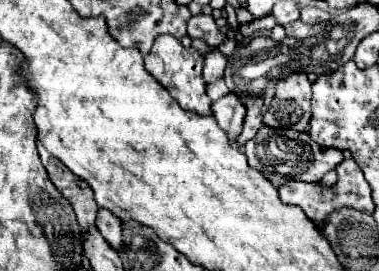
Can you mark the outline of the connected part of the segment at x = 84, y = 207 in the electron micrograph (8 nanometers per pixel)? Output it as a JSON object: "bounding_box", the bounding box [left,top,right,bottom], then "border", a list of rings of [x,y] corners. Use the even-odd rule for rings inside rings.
{"bounding_box":[39,145,99,231],"border":[[[39,145],[39,155],[41,155],[41,161],[43,161],[53,185],[73,205],[81,229],[89,231],[89,227],[95,225],[97,211],[99,211],[99,205],[93,199],[93,191],[87,187],[87,183],[83,183],[83,179],[71,175],[71,171],[67,171],[67,167],[63,167],[63,163],[59,163],[59,159],[53,159],[43,145]]]}

